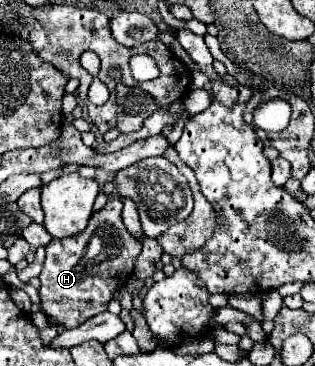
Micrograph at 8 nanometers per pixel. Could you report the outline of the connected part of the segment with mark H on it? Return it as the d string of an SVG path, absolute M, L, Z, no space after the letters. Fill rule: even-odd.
M110 199L102 211L94 213L90 225L78 237L66 237L62 241L52 239L46 247L46 261L40 273L40 311L46 315L48 325L62 325L64 329L72 329L106 311L114 291L122 287L122 281L132 275L134 261L140 251L142 243L134 241L122 223L120 199ZM94 235L102 239L102 253L96 257L96 261L84 261L82 257L86 255L86 247Z

